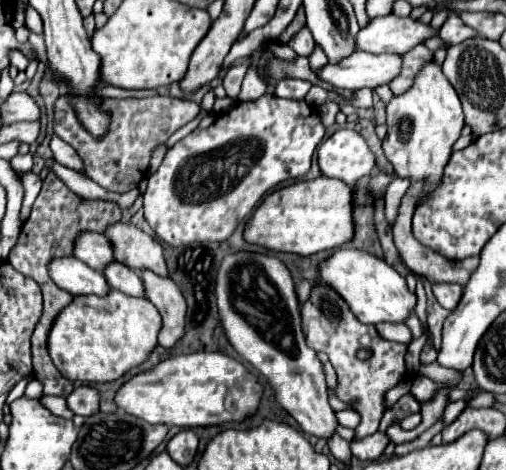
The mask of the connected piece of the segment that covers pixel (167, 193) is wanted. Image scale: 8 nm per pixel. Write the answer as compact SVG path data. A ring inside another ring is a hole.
M263 95L259 97L257 101L247 101L247 103L237 103L233 109L225 111L225 113L219 113L215 123L205 127L205 129L195 129L193 133L189 133L185 139L181 139L173 149L167 151L163 163L159 165L159 169L149 177L149 185L147 185L147 191L143 193L143 209L145 209L145 219L147 223L151 225L151 229L155 229L157 237L173 247L177 245L187 245L187 243L195 243L195 241L225 241L233 231L235 227L253 211L253 207L259 203L259 199L271 191L275 185L279 185L281 181L287 181L287 179L297 179L297 177L303 177L309 167L311 167L311 157L317 149L317 145L323 141L323 135L325 135L325 127L321 123L321 117L317 113L317 109L313 105L309 105L307 101L303 99L281 99L277 95Z

